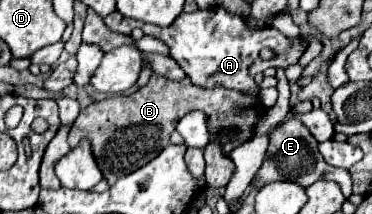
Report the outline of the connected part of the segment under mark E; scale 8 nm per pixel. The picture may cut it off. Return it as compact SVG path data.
M288 120L280 126L276 126L272 132L270 132L270 140L268 140L268 150L266 150L266 158L260 166L260 170L256 172L254 180L252 180L252 186L254 188L262 188L270 182L294 182L294 184L300 184L304 188L308 188L310 184L318 182L318 180L334 180L340 188L342 188L342 194L348 198L352 194L352 180L350 180L350 172L348 170L342 170L342 168L336 168L336 166L330 166L320 150L318 150L318 142L316 138L306 130L306 126L300 122L300 120Z

